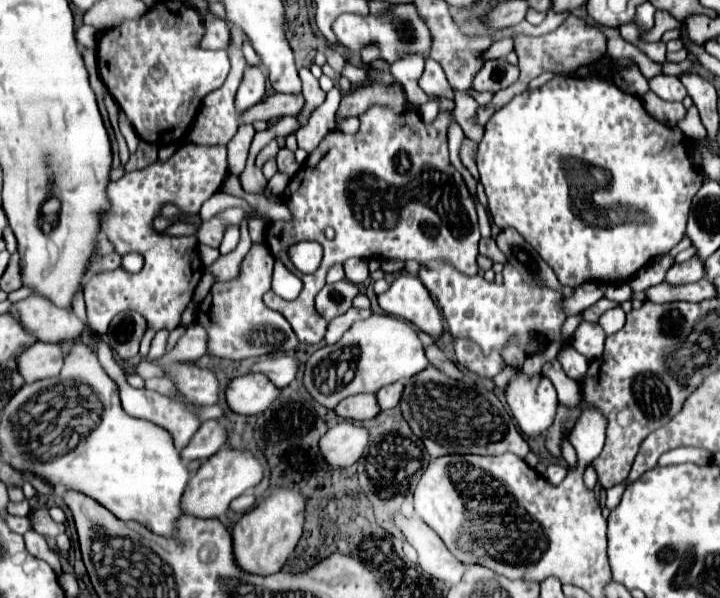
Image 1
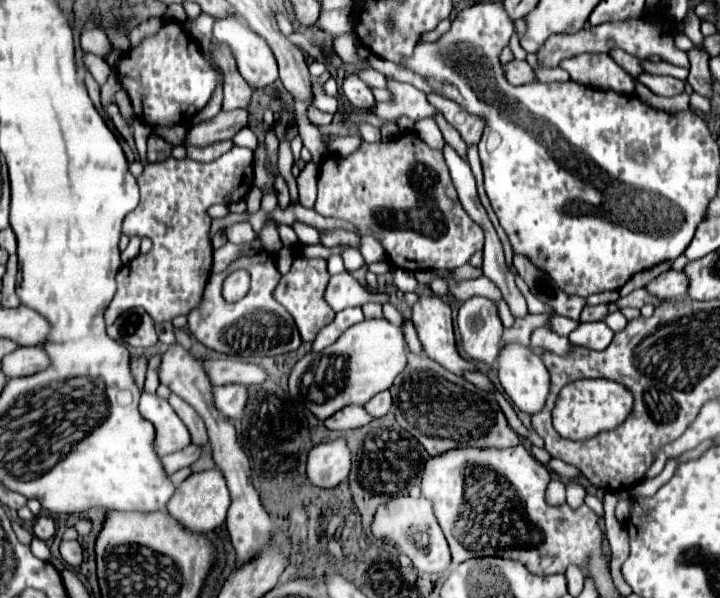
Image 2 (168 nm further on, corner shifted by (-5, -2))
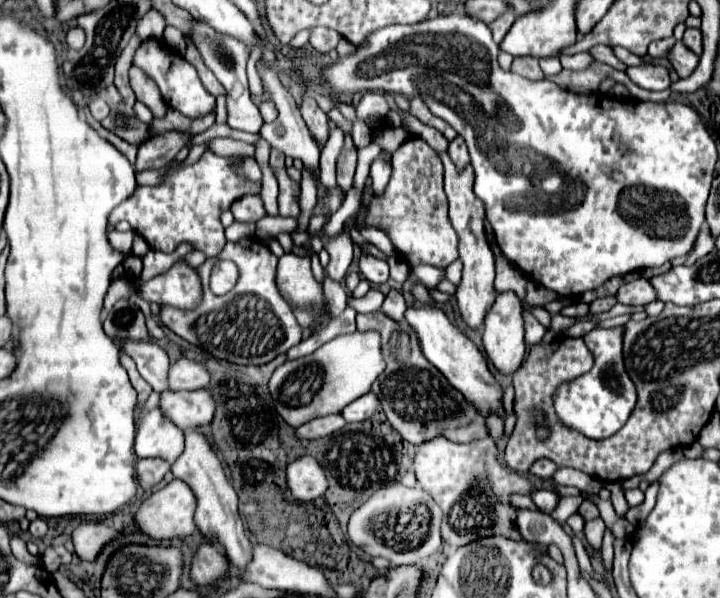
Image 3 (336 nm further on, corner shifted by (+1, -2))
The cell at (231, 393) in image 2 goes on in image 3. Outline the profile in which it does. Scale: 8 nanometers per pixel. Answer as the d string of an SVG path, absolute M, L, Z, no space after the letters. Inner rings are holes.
M207 389L161 393L159 409L181 429L209 425L215 417L215 397Z

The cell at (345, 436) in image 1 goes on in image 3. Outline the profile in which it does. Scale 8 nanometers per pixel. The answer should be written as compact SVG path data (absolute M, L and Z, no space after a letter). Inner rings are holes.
M303 455L287 465L287 485L295 499L313 501L327 491L329 481L319 461L313 455Z

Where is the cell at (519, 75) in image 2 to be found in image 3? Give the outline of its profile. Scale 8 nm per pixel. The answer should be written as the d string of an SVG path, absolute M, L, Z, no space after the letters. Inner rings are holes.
M515 57L511 65L511 73L517 73L529 81L543 79L543 71L539 69L539 61L535 57Z

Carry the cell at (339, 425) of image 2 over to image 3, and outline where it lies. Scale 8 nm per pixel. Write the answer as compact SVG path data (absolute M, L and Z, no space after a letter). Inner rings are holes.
M327 415L327 417L319 417L319 419L313 419L305 425L301 425L297 429L297 437L303 441L319 439L319 437L327 437L327 435L343 429L345 425L347 425L347 421L343 419L343 415Z

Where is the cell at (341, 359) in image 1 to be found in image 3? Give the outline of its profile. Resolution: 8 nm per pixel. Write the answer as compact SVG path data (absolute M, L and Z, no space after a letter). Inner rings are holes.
M357 329L323 343L315 353L307 357L285 361L275 369L269 381L269 393L277 403L279 415L291 427L301 427L315 417L341 413L349 403L369 393L371 385L383 371L385 361L381 353L379 331Z

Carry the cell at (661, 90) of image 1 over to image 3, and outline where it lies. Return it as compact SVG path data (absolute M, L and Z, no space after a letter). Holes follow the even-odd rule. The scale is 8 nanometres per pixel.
M643 65L643 67L627 67L625 71L629 79L649 91L663 91L671 87L669 71L665 67L655 67L655 65Z

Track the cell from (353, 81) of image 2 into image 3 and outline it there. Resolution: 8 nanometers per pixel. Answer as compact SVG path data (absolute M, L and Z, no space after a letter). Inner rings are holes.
M367 91L367 93L361 93L359 95L359 101L355 105L357 109L357 117L359 119L367 119L369 115L387 115L389 111L389 105L385 101L385 97L377 91Z

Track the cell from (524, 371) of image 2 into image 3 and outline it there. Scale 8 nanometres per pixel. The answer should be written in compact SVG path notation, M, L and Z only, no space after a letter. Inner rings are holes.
M511 291L497 293L497 299L485 319L485 329L483 329L485 353L487 353L489 361L493 363L493 367L505 377L513 377L519 371L519 367L523 365L523 359L525 359L525 351L527 351L525 341L523 341L521 311L523 311L523 307L521 307L521 301L515 293L511 293Z

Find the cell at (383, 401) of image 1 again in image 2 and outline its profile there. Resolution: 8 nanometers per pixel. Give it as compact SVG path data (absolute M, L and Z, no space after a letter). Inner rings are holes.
M381 391L377 397L373 397L371 401L365 403L365 411L369 411L369 415L373 415L373 419L383 417L389 409L391 409L391 395L389 395L389 391Z

